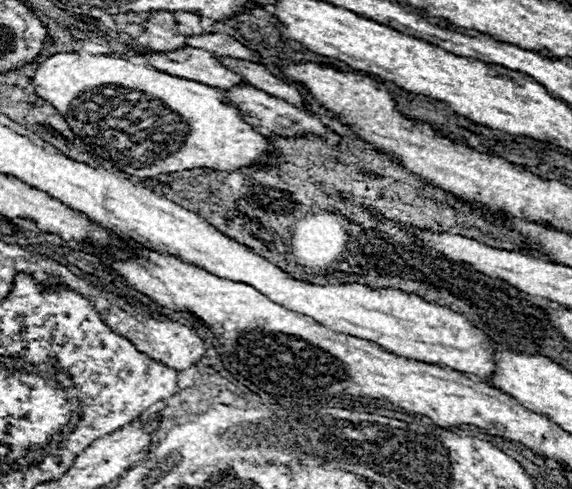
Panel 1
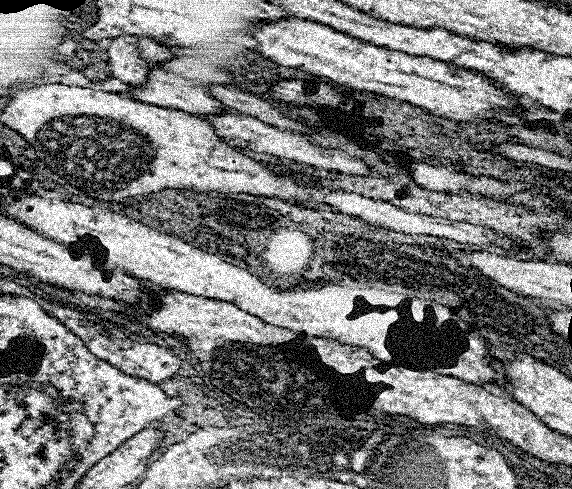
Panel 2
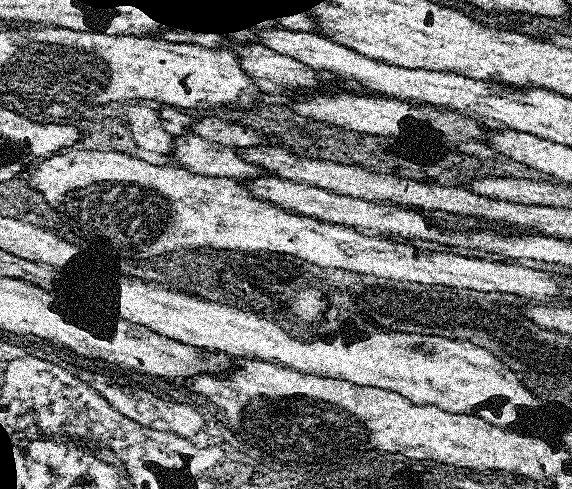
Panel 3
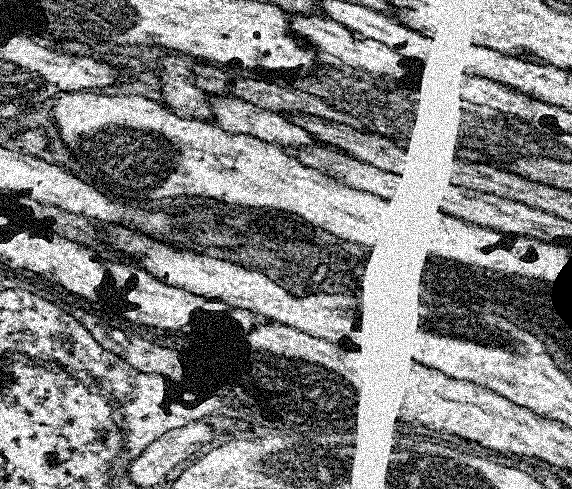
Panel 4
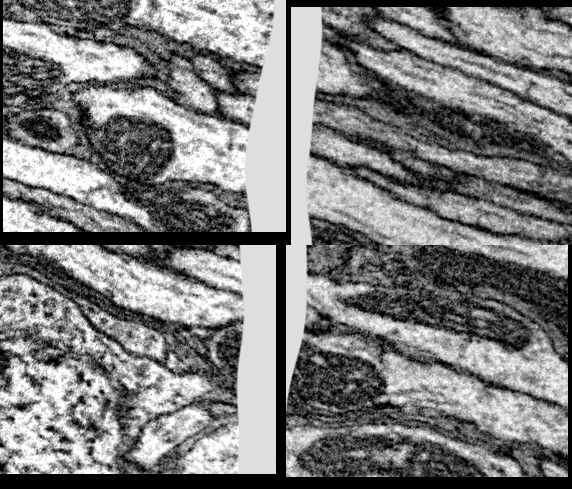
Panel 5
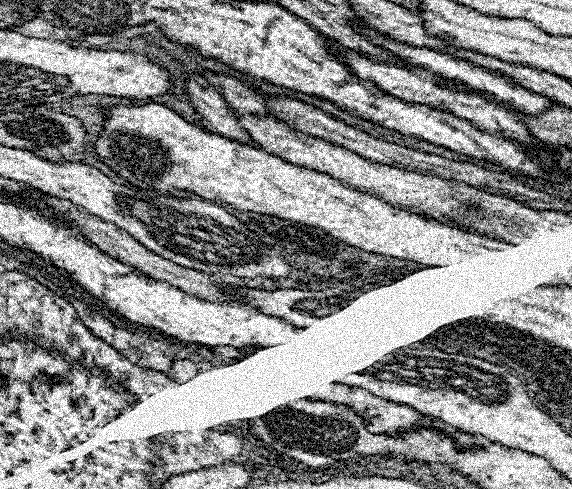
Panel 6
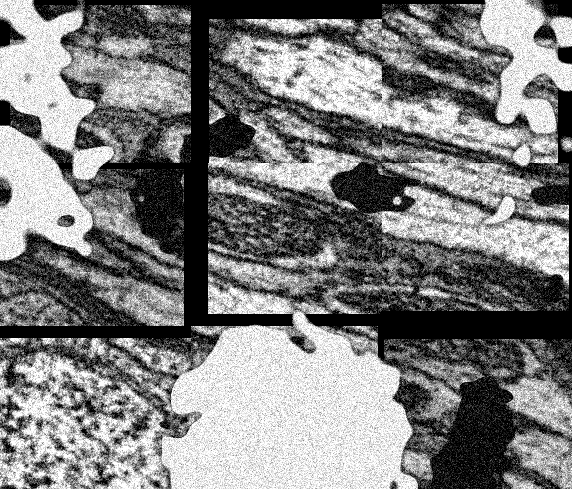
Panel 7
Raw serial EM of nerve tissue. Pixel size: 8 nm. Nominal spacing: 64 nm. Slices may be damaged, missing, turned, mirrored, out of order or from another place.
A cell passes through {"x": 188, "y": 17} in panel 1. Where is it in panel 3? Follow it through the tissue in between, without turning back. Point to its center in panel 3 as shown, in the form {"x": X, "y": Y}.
{"x": 173, "y": 123}

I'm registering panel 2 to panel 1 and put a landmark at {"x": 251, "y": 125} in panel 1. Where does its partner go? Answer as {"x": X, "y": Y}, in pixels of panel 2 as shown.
{"x": 214, "y": 142}

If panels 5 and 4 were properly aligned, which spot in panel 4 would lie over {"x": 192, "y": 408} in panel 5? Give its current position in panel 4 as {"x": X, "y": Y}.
{"x": 206, "y": 423}

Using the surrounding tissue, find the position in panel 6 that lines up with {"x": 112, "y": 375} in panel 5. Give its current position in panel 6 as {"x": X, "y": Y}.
{"x": 119, "y": 396}

